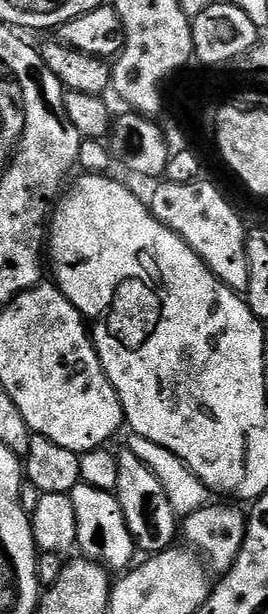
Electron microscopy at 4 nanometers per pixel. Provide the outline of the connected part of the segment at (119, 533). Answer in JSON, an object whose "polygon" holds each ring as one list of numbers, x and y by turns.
{"polygon":[[82,481,73,488,70,496,73,501,73,510,77,512,78,550,83,550,80,552,86,558,101,564,102,567,107,568,108,572,126,572,136,562,137,548,129,533,129,525,125,521,125,513,119,504,119,496]]}

